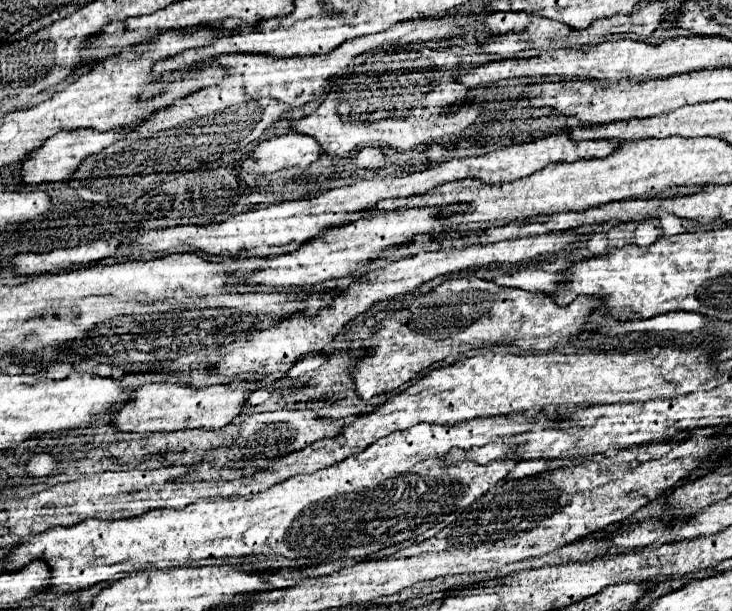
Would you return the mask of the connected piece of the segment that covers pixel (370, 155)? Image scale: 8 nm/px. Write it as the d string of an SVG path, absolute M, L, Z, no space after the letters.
M365 147L357 153L355 167L359 167L359 169L381 169L383 167L383 153L377 147Z

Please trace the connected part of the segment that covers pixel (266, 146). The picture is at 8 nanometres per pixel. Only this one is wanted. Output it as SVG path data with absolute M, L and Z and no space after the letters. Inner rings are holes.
M287 133L281 137L271 137L261 141L247 157L243 157L241 167L249 173L273 173L285 167L307 169L321 155L321 147L313 137Z

